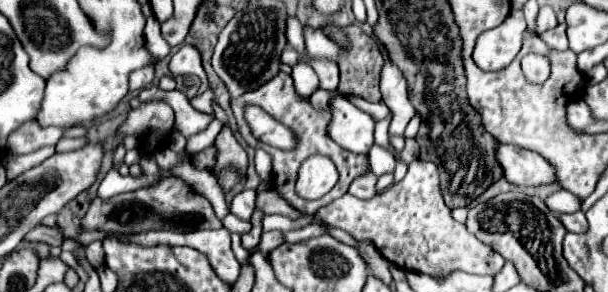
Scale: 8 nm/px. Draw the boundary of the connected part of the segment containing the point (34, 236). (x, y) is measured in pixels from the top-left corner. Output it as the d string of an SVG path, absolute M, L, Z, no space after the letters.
M47 226L33 228L31 232L27 232L25 240L27 242L45 242L45 244L51 244L51 246L61 246L61 242L63 242L63 238L57 234L57 230L47 228Z

